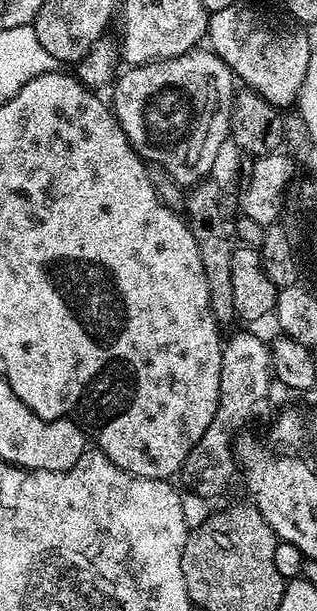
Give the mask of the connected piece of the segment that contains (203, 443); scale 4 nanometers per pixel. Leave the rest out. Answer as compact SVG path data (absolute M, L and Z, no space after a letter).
M237 333L230 341L228 338L224 342L221 350L221 374L219 375L219 383L223 388L215 411L215 419L211 419L211 427L207 427L203 439L199 439L199 443L195 443L195 447L191 447L191 455L187 455L179 474L180 480L183 479L189 484L191 492L198 493L201 497L217 497L228 487L233 479L233 469L235 473L233 442L244 430L241 428L260 411L261 404L269 397L269 384L272 386L274 381L273 357L269 354L267 341L256 337L253 333Z

